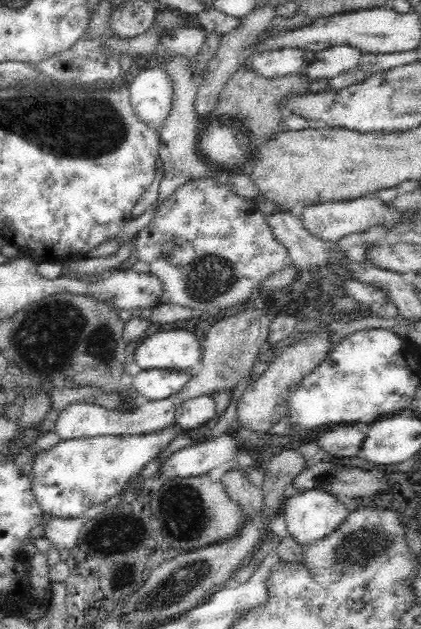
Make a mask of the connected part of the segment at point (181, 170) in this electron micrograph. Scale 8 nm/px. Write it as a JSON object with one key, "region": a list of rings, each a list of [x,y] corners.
{"region":[[[166,56],[165,63],[161,66],[173,82],[174,96],[170,114],[166,117],[160,131],[161,145],[158,151],[163,162],[165,174],[161,187],[159,187],[159,204],[165,202],[177,189],[180,189],[187,182],[198,178],[213,178],[219,181],[229,181],[233,190],[243,196],[244,199],[255,200],[260,197],[260,192],[250,179],[249,173],[245,175],[235,175],[237,171],[220,171],[205,163],[197,151],[198,123],[197,112],[194,110],[196,93],[198,92],[198,81],[193,79],[193,74],[189,70],[189,62],[185,56]]]}

